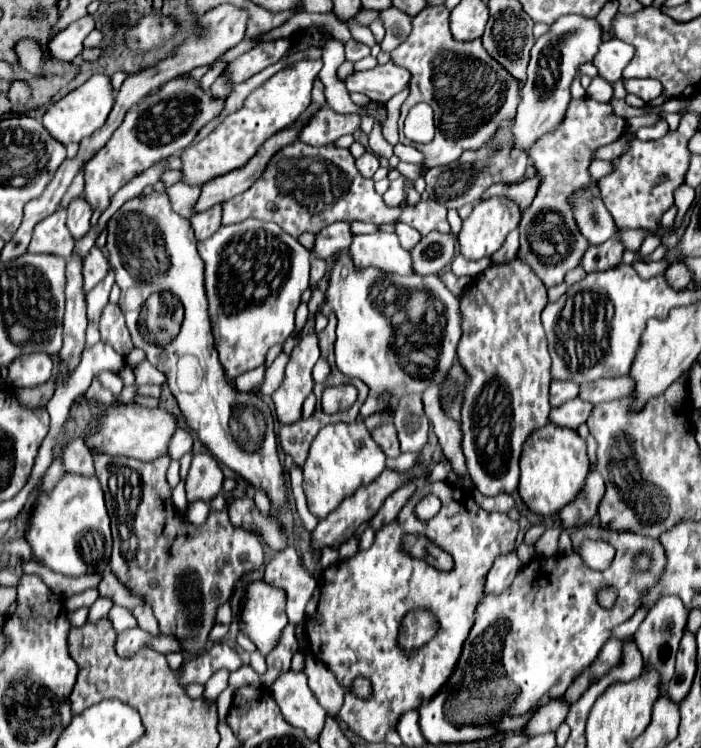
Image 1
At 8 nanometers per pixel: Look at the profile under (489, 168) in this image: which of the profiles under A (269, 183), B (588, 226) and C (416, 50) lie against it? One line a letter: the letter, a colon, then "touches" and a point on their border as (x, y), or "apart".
A: touches (438, 202)
B: apart
C: touches (471, 149)

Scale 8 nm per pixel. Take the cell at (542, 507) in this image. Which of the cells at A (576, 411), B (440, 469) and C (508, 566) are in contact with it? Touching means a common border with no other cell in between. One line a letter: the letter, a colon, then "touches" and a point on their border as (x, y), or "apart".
A: touches (562, 425)
B: apart
C: apart

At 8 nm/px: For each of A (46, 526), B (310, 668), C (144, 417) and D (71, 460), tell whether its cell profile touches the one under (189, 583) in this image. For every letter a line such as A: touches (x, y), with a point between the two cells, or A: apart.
A: touches (108, 516)
B: apart
C: touches (127, 456)
D: touches (91, 459)

